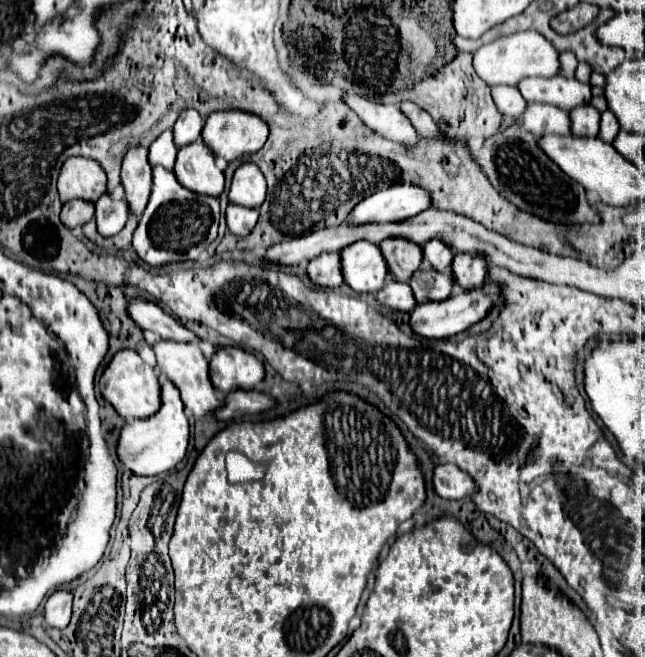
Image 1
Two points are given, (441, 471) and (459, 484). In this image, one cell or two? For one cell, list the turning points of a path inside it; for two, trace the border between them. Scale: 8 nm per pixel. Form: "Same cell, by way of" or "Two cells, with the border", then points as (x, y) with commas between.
Same cell, by way of (450, 477)

